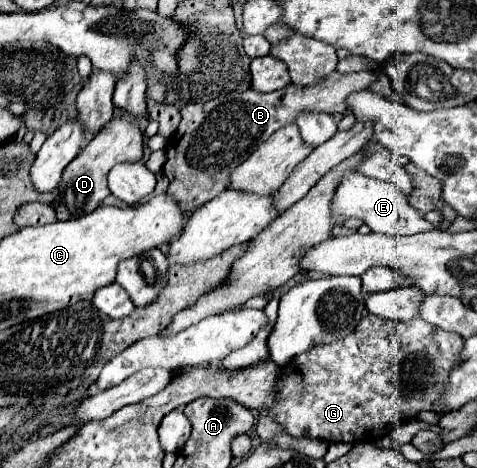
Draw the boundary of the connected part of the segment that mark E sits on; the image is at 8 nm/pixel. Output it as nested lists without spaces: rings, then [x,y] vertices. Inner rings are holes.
[[[346,172],[342,174],[342,180],[338,180],[338,186],[334,190],[334,198],[330,204],[334,222],[342,226],[350,218],[360,218],[366,226],[370,226],[372,232],[382,234],[398,234],[398,236],[410,236],[418,232],[426,232],[434,228],[430,222],[426,222],[406,200],[406,196],[392,184],[368,178],[360,172]]]

